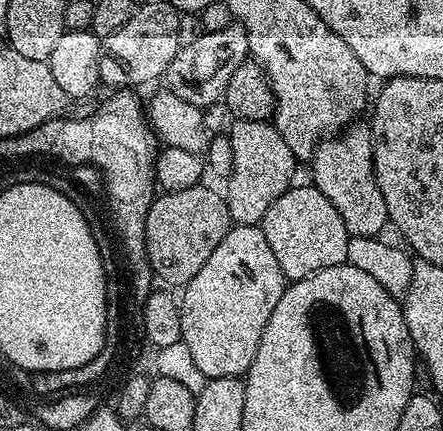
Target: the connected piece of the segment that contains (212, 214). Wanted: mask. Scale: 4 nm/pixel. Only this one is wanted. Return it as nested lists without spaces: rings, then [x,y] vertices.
[[[202,183],[187,187],[187,191],[162,192],[154,196],[147,211],[146,255],[152,276],[158,282],[166,281],[178,287],[188,285],[195,275],[199,275],[203,263],[211,259],[211,251],[215,251],[229,233],[231,222],[225,198],[207,185]]]

